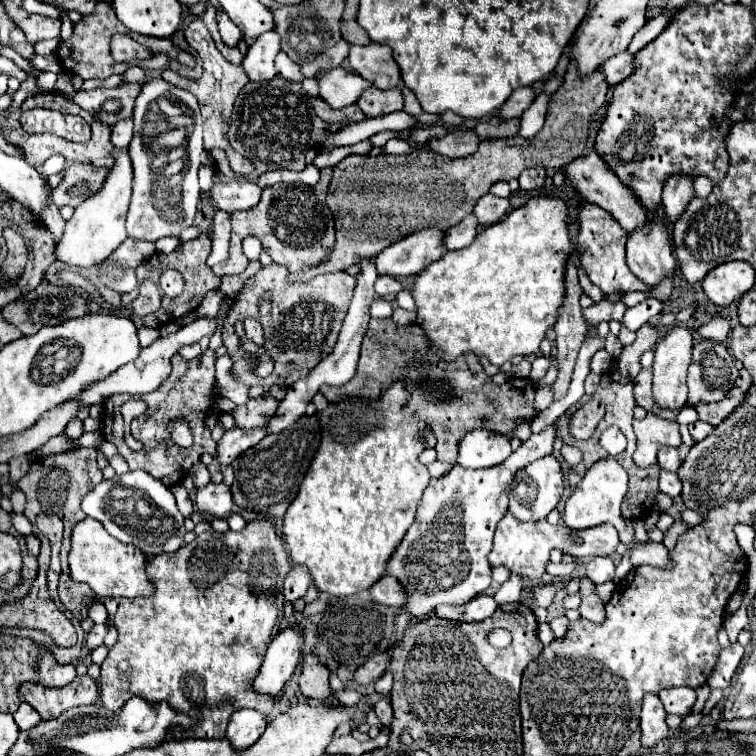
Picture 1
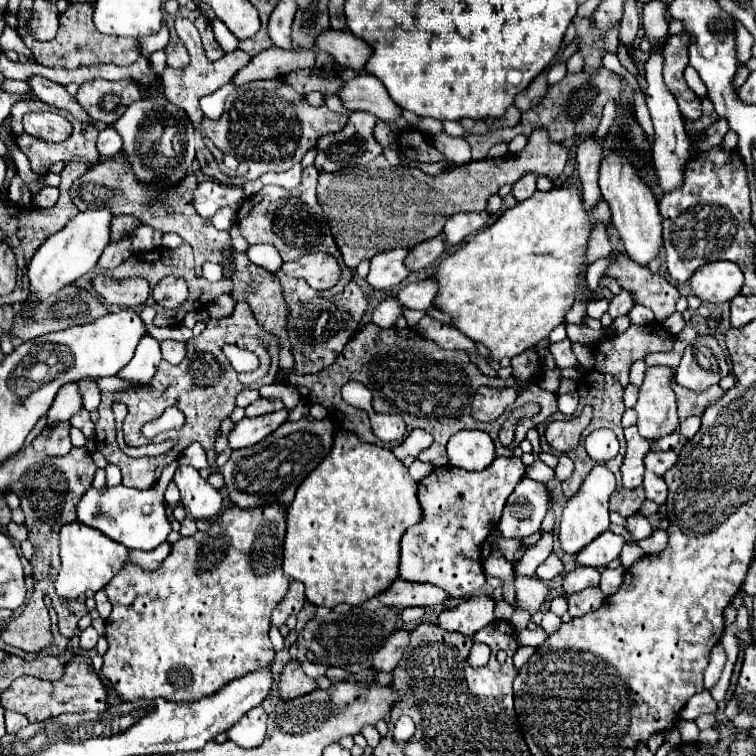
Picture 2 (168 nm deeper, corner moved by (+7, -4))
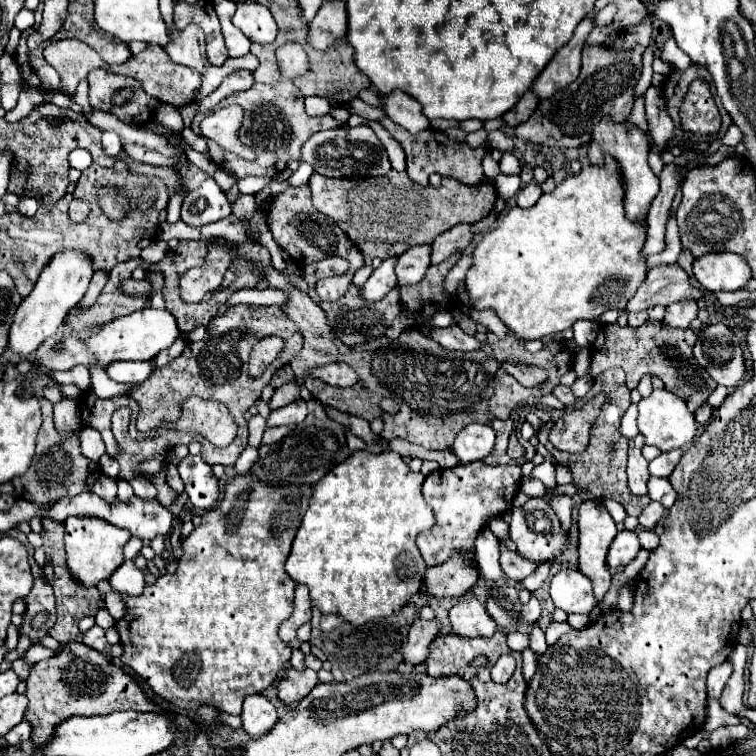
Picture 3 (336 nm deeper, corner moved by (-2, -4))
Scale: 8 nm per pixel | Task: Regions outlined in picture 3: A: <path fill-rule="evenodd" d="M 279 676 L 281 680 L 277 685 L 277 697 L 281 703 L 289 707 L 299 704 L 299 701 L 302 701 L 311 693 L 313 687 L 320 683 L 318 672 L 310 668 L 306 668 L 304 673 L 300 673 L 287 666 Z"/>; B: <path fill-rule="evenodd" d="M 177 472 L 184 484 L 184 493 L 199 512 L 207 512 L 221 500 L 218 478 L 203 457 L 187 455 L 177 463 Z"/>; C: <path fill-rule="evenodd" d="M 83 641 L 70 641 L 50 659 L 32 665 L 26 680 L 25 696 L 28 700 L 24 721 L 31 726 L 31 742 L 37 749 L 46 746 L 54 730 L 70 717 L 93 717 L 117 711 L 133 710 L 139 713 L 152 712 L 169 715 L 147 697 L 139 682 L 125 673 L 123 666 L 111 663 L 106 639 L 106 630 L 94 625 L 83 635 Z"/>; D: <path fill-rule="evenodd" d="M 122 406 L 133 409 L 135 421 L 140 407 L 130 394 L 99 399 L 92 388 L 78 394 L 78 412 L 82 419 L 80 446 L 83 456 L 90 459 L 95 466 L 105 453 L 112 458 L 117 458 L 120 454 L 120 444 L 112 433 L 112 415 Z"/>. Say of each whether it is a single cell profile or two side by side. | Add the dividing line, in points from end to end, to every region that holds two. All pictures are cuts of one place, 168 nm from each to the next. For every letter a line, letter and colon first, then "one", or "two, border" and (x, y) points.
A: one
B: one
C: two, border (81, 642), (94, 648), (106, 653)
D: two, border (82, 426), (92, 426), (97, 431), (102, 438), (106, 452)

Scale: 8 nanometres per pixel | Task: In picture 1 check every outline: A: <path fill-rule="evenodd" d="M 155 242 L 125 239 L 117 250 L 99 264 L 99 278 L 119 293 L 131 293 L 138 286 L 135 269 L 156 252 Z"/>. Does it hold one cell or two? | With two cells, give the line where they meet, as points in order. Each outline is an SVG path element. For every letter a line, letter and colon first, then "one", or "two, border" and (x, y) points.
A: one

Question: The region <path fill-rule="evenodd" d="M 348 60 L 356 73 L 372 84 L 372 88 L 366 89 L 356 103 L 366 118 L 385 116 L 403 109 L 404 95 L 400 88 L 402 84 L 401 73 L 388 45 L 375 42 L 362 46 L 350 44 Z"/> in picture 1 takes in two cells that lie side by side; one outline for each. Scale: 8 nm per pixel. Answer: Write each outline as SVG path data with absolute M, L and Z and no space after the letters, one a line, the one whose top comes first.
M375 42L362 46L350 44L348 60L356 73L376 89L391 90L402 84L399 66L388 45Z
M372 86L361 94L356 104L366 118L376 118L401 111L404 105L403 96L400 87L391 90L379 90Z

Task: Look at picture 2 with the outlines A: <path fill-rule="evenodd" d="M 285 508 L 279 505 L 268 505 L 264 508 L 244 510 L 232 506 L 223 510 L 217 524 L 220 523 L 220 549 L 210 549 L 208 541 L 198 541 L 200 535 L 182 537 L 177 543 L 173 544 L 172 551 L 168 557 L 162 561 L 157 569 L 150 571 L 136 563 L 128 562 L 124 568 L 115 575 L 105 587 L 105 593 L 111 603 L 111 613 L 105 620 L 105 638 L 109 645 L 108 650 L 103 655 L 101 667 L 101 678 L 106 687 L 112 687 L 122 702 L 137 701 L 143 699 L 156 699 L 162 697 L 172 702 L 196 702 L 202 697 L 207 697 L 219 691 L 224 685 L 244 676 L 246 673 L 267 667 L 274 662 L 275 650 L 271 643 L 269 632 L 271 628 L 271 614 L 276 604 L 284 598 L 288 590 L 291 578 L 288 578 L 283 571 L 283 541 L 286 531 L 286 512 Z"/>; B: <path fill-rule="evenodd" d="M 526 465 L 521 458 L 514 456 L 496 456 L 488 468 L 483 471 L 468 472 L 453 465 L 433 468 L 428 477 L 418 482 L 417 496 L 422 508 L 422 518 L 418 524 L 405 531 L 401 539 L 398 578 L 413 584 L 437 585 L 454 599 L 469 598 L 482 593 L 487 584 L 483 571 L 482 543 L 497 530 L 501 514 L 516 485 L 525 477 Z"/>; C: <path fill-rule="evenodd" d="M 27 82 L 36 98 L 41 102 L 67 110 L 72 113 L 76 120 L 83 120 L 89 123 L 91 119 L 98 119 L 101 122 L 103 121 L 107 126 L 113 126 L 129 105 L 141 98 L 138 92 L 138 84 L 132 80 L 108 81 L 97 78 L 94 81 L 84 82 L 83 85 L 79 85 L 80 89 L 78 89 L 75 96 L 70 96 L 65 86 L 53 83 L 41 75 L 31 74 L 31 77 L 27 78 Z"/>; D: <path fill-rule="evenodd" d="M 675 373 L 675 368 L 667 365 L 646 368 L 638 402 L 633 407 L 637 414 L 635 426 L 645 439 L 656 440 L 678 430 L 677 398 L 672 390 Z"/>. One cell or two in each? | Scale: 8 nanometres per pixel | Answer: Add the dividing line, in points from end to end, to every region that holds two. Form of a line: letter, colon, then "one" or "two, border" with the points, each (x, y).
A: one
B: one
C: two, border (75, 96), (75, 100), (91, 118)
D: one

